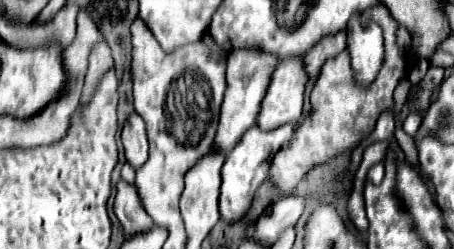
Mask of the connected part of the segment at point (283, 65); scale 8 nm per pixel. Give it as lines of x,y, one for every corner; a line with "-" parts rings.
302,58
282,60
270,80
270,86
264,94
256,126
260,130
276,130
288,122
298,122
302,104
304,104
304,88
308,76
302,66

